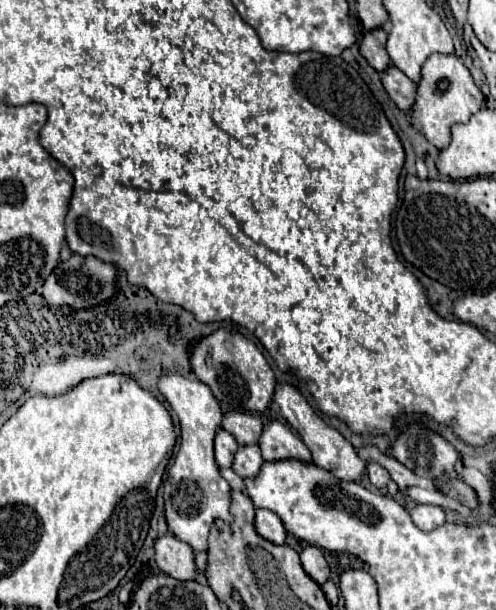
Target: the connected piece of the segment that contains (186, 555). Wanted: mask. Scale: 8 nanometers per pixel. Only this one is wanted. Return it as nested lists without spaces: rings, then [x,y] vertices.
[[[171,533],[155,541],[155,561],[163,573],[179,581],[199,579],[195,551],[187,543],[175,539]]]

